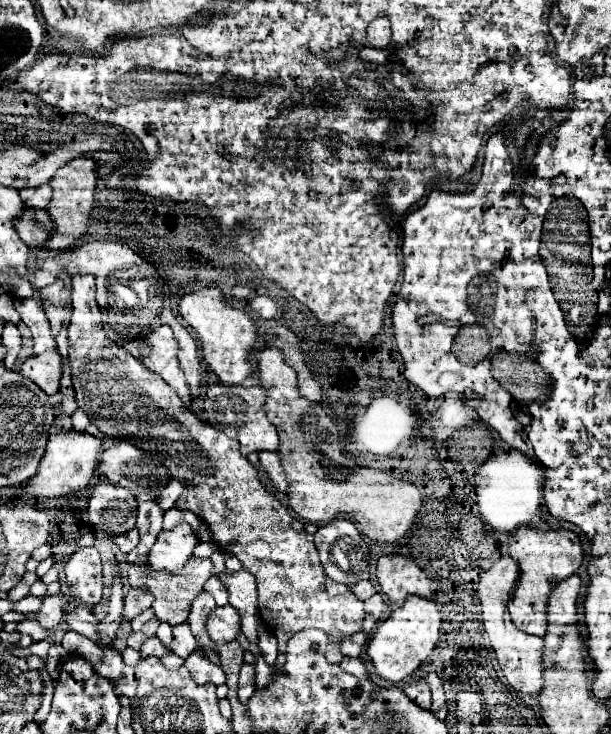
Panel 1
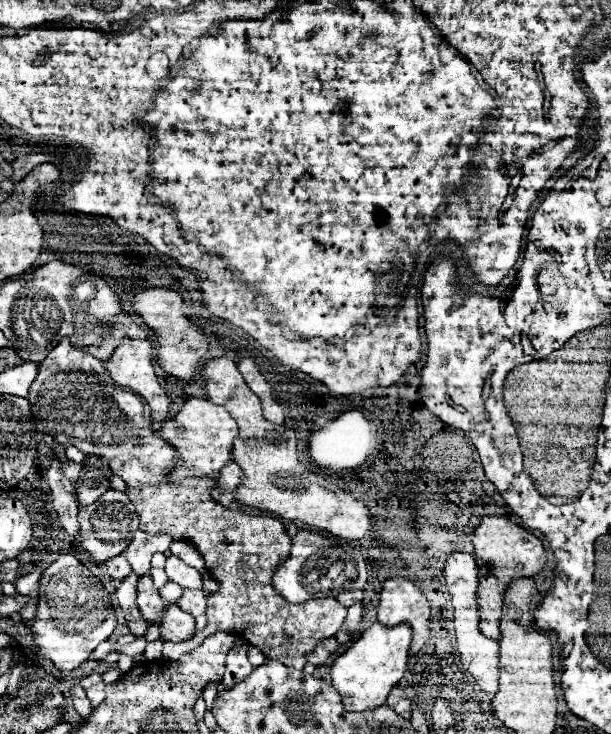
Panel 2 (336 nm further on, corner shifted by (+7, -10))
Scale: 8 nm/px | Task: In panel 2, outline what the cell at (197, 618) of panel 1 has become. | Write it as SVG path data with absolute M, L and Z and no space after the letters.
M183 590L183 596L177 600L177 604L183 612L189 612L191 616L199 616L205 612L207 596L203 590Z

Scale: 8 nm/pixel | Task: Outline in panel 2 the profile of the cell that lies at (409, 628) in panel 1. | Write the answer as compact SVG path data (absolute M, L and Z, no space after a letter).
M373 622L341 656L331 664L331 684L341 694L341 702L349 712L373 710L385 704L391 688L403 678L407 670L407 650L411 644L409 624L399 624L387 628L379 622Z

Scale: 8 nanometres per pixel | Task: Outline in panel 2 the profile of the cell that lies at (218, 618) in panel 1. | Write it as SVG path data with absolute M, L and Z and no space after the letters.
M169 604L161 616L159 628L165 642L183 642L193 636L195 620L193 616L185 614L177 604Z

